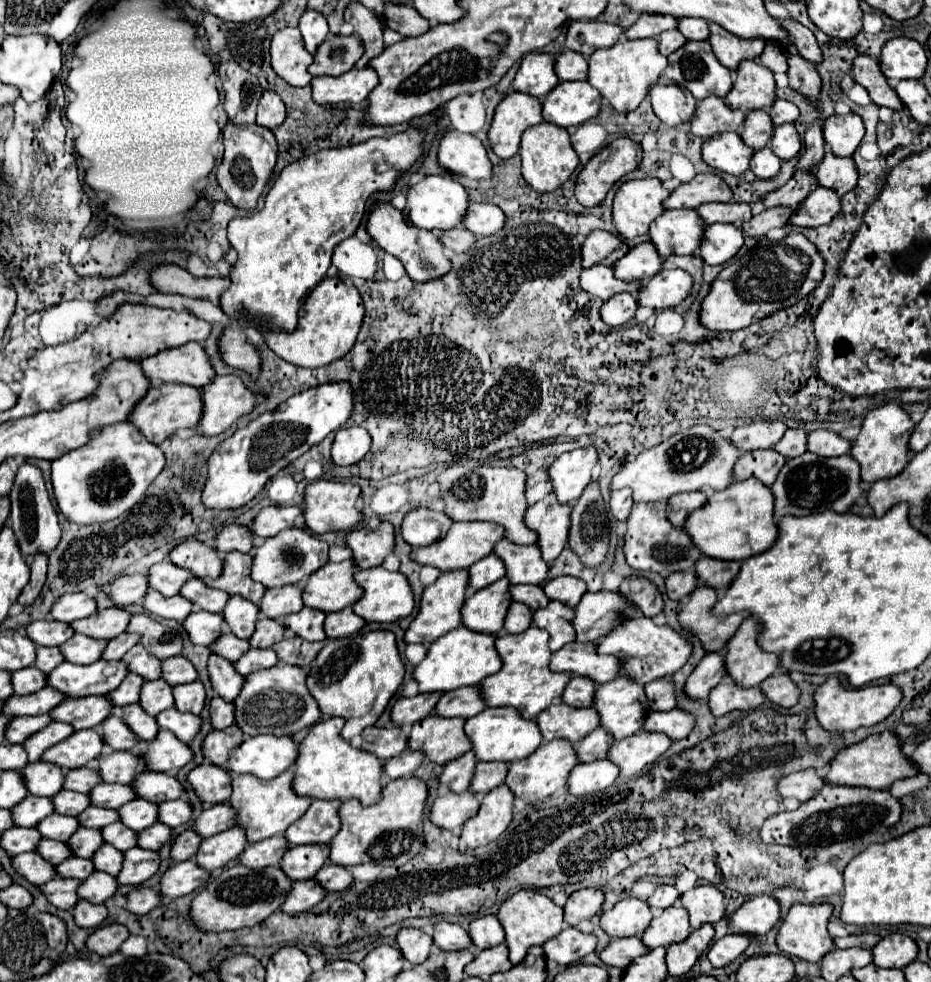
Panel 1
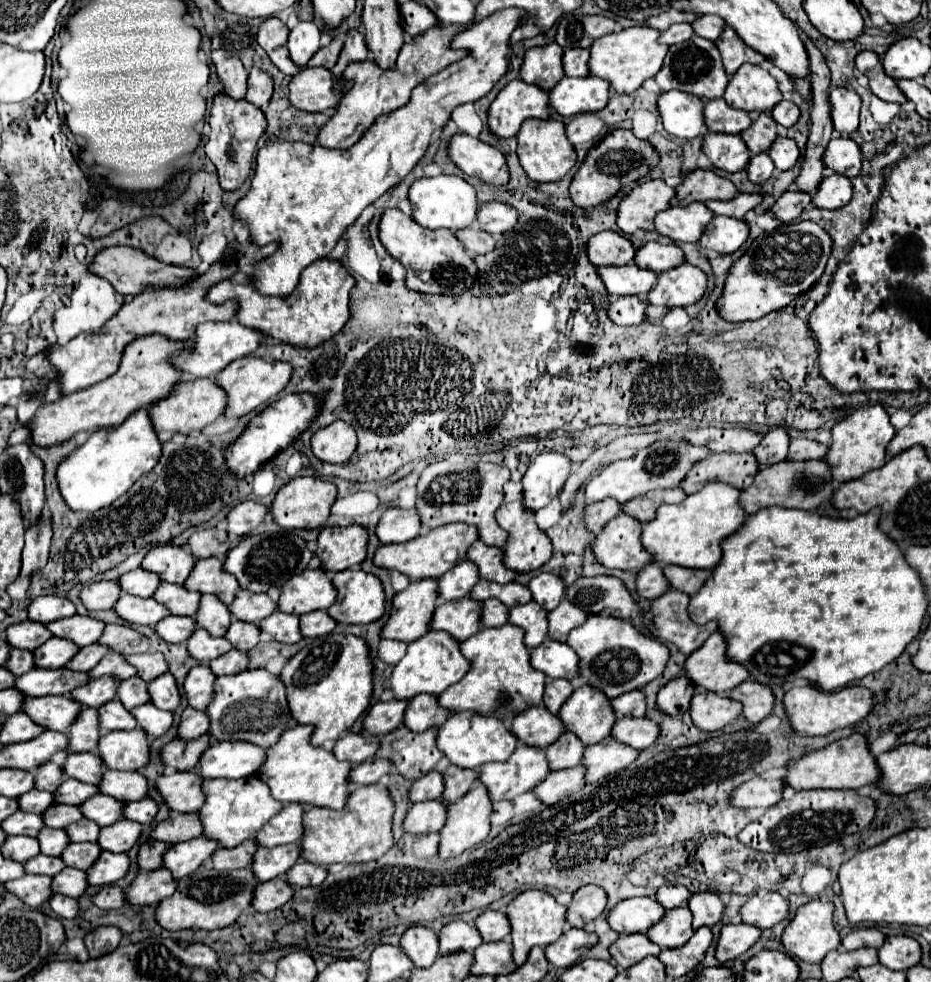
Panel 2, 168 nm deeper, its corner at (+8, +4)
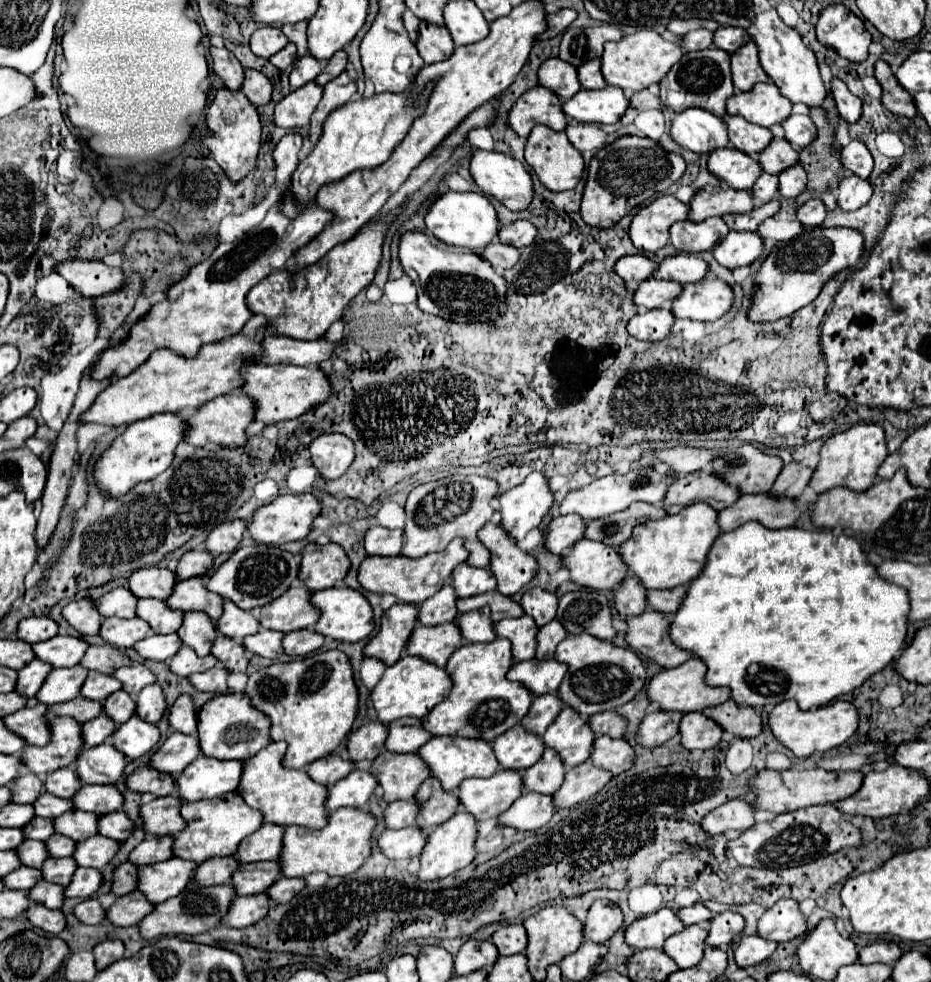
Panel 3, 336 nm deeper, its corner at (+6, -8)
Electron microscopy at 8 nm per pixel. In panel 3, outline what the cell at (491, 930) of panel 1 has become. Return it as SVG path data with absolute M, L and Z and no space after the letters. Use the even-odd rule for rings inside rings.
M519 923L501 925L501 927L493 933L491 941L493 941L493 945L497 947L499 955L515 955L515 953L521 953L521 951L527 947L525 929L523 929Z

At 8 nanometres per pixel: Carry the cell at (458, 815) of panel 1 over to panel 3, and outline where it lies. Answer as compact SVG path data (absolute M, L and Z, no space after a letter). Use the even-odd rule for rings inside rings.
M403 827L397 831L387 829L377 843L383 849L383 853L389 855L391 859L411 859L421 855L425 839L427 833L421 831L421 827Z

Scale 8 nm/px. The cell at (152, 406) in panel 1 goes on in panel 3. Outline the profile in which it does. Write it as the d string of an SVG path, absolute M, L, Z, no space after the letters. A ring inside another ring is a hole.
M245 393L237 395L221 395L217 399L211 399L209 403L201 405L193 415L187 417L187 433L185 433L185 443L203 447L207 443L215 445L243 445L245 443L245 427L253 421L253 403Z

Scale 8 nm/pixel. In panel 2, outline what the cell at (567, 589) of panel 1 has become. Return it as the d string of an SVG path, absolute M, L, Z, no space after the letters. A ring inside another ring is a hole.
M539 573L529 581L529 591L533 595L533 601L537 601L545 611L553 611L565 591L563 581L557 575L547 575L547 573Z

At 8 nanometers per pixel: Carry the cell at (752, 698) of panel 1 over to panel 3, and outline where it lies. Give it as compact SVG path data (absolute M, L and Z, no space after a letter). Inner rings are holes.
M703 713L685 715L681 719L679 735L681 735L683 747L689 751L713 749L723 739L721 727L717 727L717 723L713 723L713 719L705 719Z

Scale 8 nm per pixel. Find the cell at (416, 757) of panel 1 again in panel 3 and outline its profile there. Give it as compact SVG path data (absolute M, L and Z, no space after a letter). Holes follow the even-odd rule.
M355 769L345 779L329 787L327 809L337 811L339 807L365 807L375 787L377 787L377 779L373 779L371 773Z

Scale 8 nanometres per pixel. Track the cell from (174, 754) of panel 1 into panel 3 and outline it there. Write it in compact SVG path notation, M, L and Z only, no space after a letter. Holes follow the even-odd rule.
M111 743L83 749L77 759L77 775L83 784L115 785L123 777L127 759Z

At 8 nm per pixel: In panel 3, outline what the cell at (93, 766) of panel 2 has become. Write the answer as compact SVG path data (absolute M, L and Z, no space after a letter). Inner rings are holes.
M57 769L45 777L45 789L63 799L71 799L81 789L81 785L83 783L77 779L77 773L73 769Z

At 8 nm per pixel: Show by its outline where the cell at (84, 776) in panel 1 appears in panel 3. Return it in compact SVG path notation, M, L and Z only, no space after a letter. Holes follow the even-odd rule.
M21 773L13 785L13 803L33 803L45 791L45 783L33 773Z

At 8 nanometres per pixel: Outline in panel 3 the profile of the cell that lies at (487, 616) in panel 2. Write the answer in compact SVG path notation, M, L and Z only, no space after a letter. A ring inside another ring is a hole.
M489 607L465 613L457 617L457 623L465 643L489 643L497 637L497 633L493 633L495 623L489 615Z

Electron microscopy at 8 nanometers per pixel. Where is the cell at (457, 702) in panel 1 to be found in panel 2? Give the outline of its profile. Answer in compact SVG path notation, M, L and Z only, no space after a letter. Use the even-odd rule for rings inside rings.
M417 695L415 699L409 699L409 703L407 703L403 725L409 731L423 733L423 731L427 731L431 727L443 725L447 717L449 717L449 711L439 711L437 697Z

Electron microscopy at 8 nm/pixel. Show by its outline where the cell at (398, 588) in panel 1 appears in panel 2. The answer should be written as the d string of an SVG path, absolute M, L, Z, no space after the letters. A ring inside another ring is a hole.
M347 569L333 575L337 601L329 607L329 615L337 623L367 625L385 613L385 593L381 581L361 569Z

